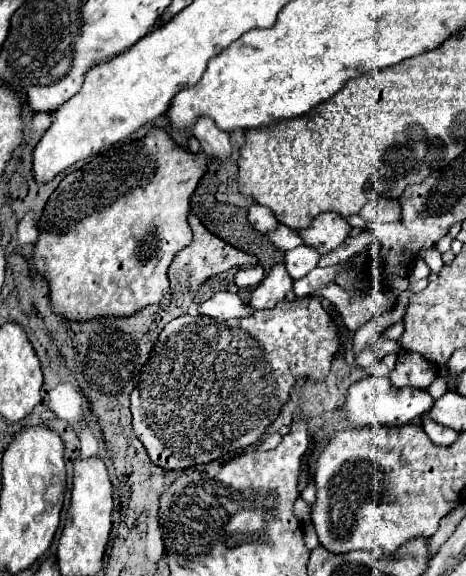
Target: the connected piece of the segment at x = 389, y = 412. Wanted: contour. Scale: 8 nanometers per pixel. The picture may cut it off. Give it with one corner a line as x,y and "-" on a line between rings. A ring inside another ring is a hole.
366,376
360,382
352,384
346,396
346,410
348,410
348,420
358,424
358,426
402,426
412,422
414,418
426,414
432,408
434,398
426,390
418,388
396,388
388,378
382,376

